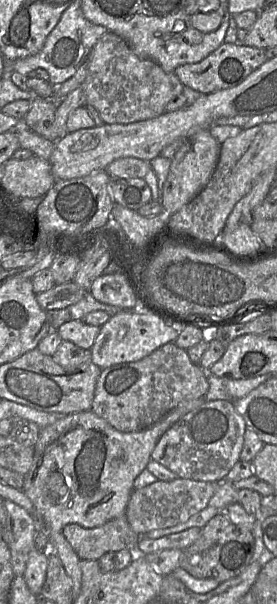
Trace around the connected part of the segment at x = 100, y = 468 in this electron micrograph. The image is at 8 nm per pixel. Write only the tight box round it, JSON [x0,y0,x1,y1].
[23,397,206,534]

